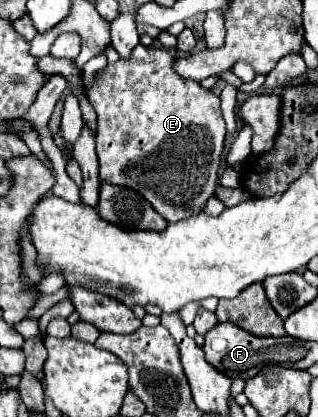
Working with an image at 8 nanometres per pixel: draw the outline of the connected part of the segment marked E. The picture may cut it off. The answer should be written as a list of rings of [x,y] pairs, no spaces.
[[[137,45],[131,61],[117,61],[107,65],[99,85],[91,89],[89,103],[97,111],[97,155],[99,177],[115,185],[131,187],[141,193],[169,223],[191,217],[193,209],[203,209],[205,201],[215,193],[217,171],[221,165],[221,151],[225,139],[225,121],[219,97],[203,89],[195,81],[175,77],[171,69],[173,55],[165,49]]]

